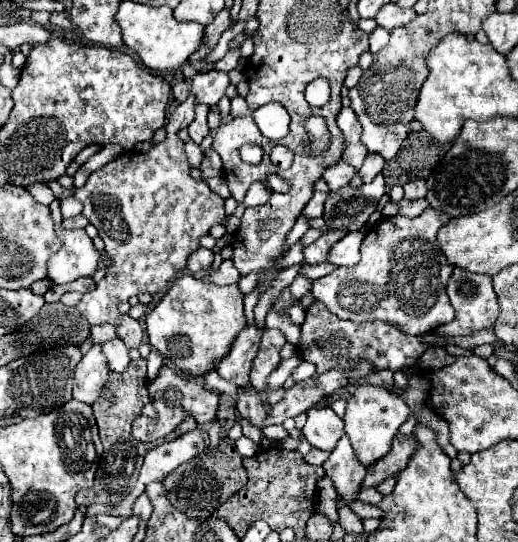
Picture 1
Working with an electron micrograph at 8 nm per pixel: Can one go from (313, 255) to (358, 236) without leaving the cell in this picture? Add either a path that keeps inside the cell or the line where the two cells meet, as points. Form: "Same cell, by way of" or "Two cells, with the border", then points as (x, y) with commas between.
Two cells, with the border (327, 262), (330, 249), (333, 249), (333, 246), (338, 241), (341, 241), (347, 235), (347, 233)

